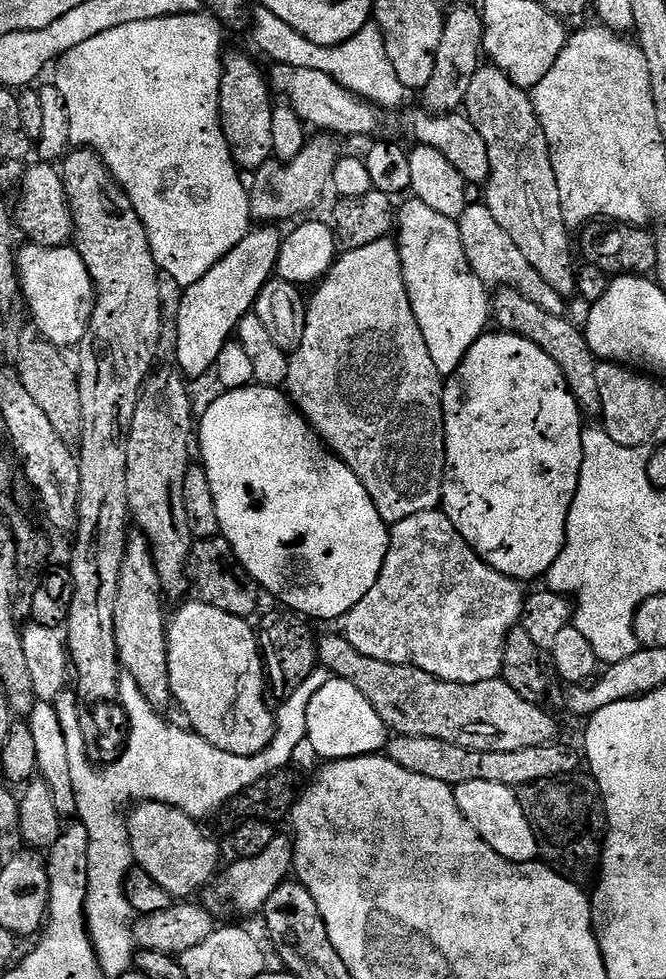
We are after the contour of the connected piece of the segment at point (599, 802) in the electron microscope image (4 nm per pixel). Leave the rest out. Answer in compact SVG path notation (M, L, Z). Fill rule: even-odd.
M573 774L546 778L542 782L524 784L518 790L520 805L530 822L530 826L548 845L543 845L542 856L558 875L581 886L597 875L600 857L604 851L604 837L608 831L608 815L604 812L604 800L600 796L600 788L591 775Z

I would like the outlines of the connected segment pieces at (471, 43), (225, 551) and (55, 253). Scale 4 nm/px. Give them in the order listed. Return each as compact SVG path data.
M460 4L447 13L444 22L442 46L438 48L434 64L434 78L422 90L423 107L433 114L456 114L464 107L466 90L474 74L482 66L484 52L484 17L481 9L472 4Z
M223 535L212 540L196 540L188 559L188 587L195 603L214 606L214 610L226 610L226 614L234 614L245 618L260 608L262 589L255 578L238 562L230 542Z
M28 242L17 251L16 268L20 272L20 290L24 293L27 311L41 337L61 350L75 349L84 340L90 326L92 308L96 305L96 286L92 275L75 247L43 248Z

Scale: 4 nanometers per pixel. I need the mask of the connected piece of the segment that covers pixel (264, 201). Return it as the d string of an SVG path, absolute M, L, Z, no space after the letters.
M320 134L309 139L308 145L293 160L281 162L275 158L263 164L256 173L256 185L250 189L248 205L252 211L251 219L264 226L272 226L276 220L292 220L303 217L332 187L332 175L336 161L340 159L341 149L336 149L337 141L331 135Z

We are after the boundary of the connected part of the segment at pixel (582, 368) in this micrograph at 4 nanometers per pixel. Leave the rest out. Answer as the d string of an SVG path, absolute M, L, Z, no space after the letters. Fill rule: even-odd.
M505 288L497 296L500 297L497 300L495 297L490 304L495 327L501 332L526 338L534 342L534 346L542 346L542 350L546 350L546 354L550 354L550 358L558 362L570 390L576 395L581 413L585 417L599 417L602 410L602 394L598 394L598 374L596 373L598 361L596 355L590 350L588 339L585 338L583 331L579 327L575 328L564 316L546 314L546 310L538 306L538 302L530 302L530 298L526 298L526 294L518 290Z

